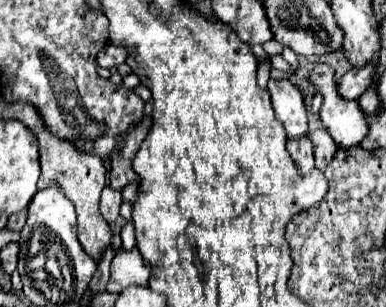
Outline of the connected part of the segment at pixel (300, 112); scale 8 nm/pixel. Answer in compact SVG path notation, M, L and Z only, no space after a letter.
M269 80L269 94L275 116L287 130L287 138L301 138L307 134L307 110L303 96L289 80Z

